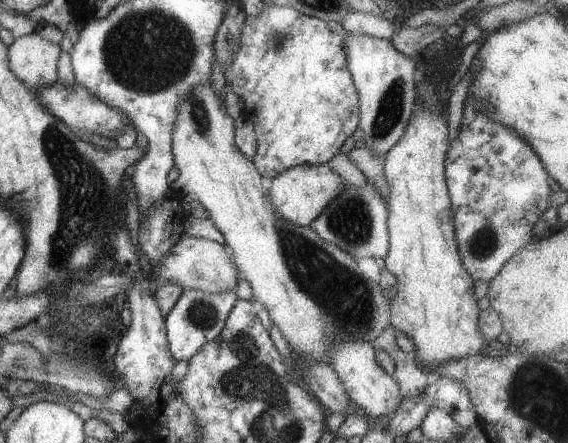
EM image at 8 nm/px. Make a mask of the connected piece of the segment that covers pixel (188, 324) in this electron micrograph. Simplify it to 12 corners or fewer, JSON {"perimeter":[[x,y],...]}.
{"perimeter":[[185,288],[164,318],[168,350],[189,361],[216,340],[234,290]]}

